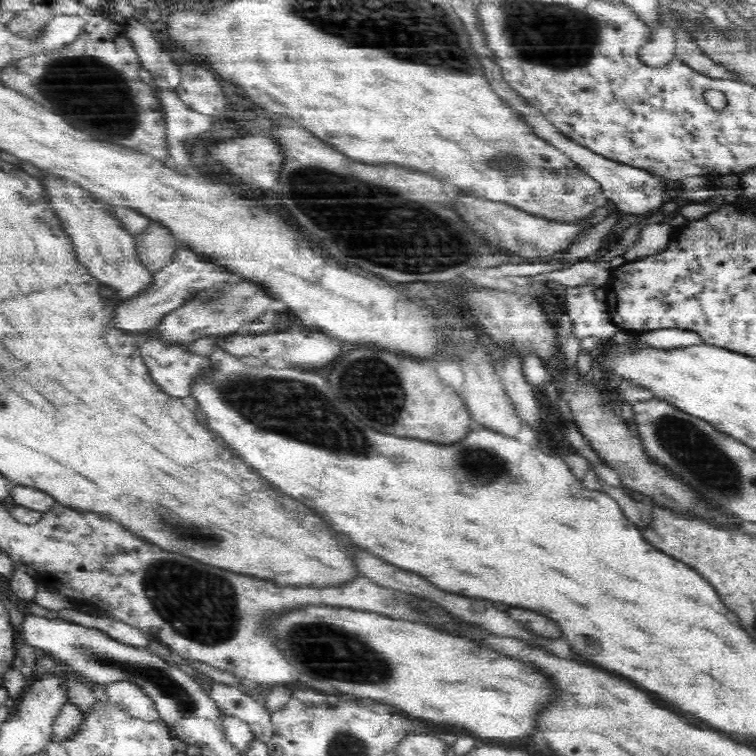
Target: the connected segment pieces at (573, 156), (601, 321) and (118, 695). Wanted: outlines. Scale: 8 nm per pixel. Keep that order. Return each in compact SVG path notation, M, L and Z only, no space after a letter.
M484 70L484 74L494 90L496 95L509 104L510 107L515 109L527 124L530 130L543 141L546 141L546 145L550 145L562 151L566 154L578 167L582 168L585 173L588 173L600 185L602 193L606 197L609 206L616 210L622 211L627 214L641 215L648 211L658 210L663 205L663 200L666 198L664 191L662 191L661 183L656 176L653 176L648 171L637 169L622 162L614 162L614 160L608 160L604 158L602 154L596 154L592 150L588 150L586 146L580 146L576 142L570 140L564 134L559 133L556 130L554 124L545 118L534 106L522 98L520 94L514 92L504 80L502 80L502 74L500 70Z
M583 284L566 288L565 301L574 324L574 332L579 339L586 336L606 338L612 336L617 325L612 322L605 302L596 298L598 287L604 284Z
M130 681L110 683L106 687L108 702L126 711L130 717L144 722L160 722L162 717L155 702L143 688Z

